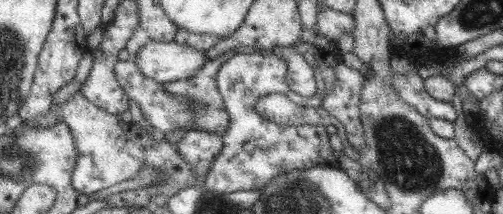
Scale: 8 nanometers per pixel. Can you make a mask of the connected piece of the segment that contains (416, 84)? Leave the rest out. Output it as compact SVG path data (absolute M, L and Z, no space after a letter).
M417 68L402 75L396 75L392 71L392 82L394 84L394 90L398 91L400 98L410 104L410 106L413 106L427 119L439 118L453 123L455 122L457 114L452 103L442 102L432 98L426 92L424 80L418 74Z

